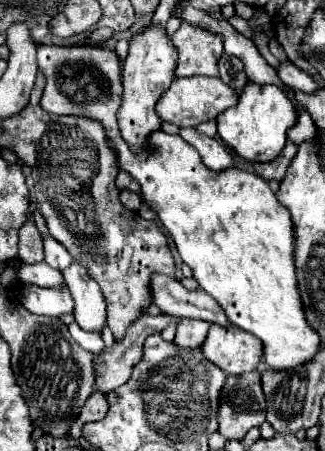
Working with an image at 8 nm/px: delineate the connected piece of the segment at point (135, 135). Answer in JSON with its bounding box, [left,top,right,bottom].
[118,22,178,152]

